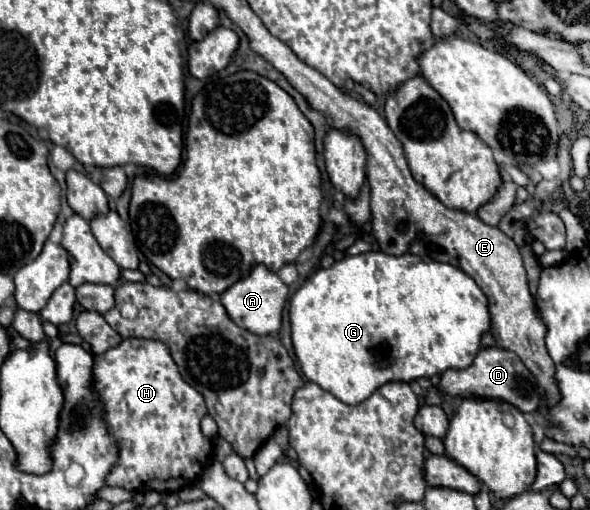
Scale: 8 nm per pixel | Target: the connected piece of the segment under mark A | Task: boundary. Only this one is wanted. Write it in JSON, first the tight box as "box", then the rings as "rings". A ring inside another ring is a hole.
{"box":[221,266,289,336],"rings":[[[255,266],[251,270],[251,274],[239,282],[235,282],[229,290],[225,290],[221,294],[221,302],[227,308],[229,318],[233,318],[233,322],[245,330],[249,330],[251,334],[257,336],[269,336],[269,334],[277,334],[281,330],[281,312],[287,300],[289,288],[287,284],[269,268],[265,266]]]}

